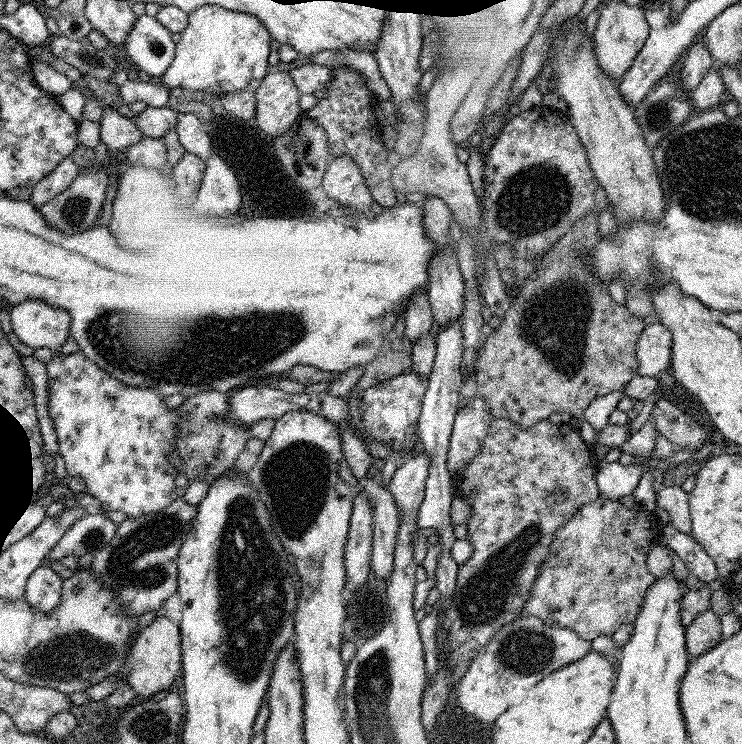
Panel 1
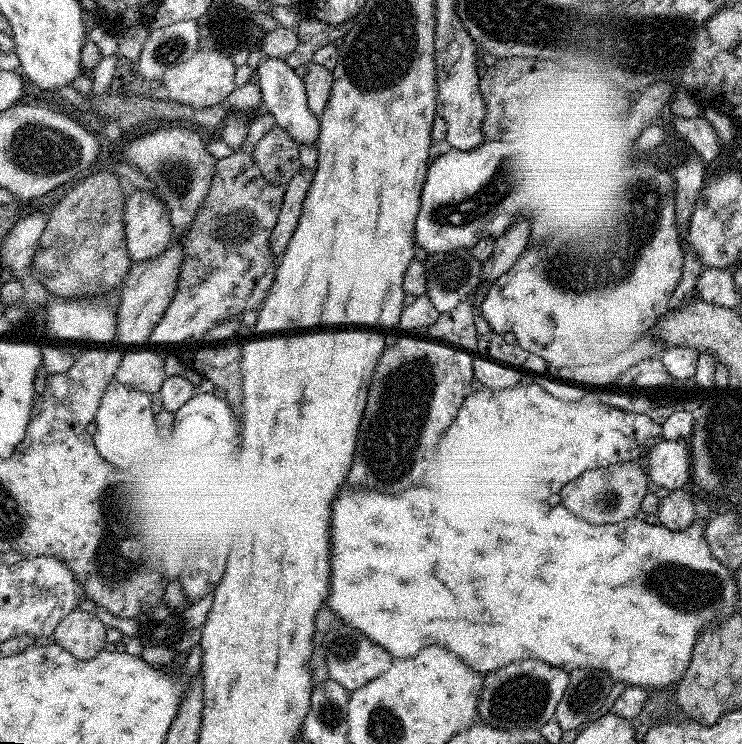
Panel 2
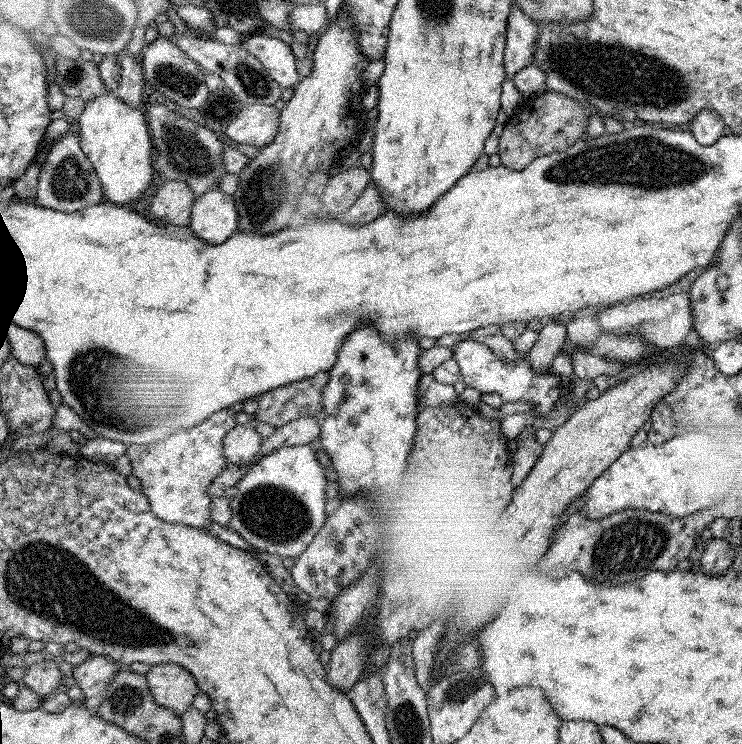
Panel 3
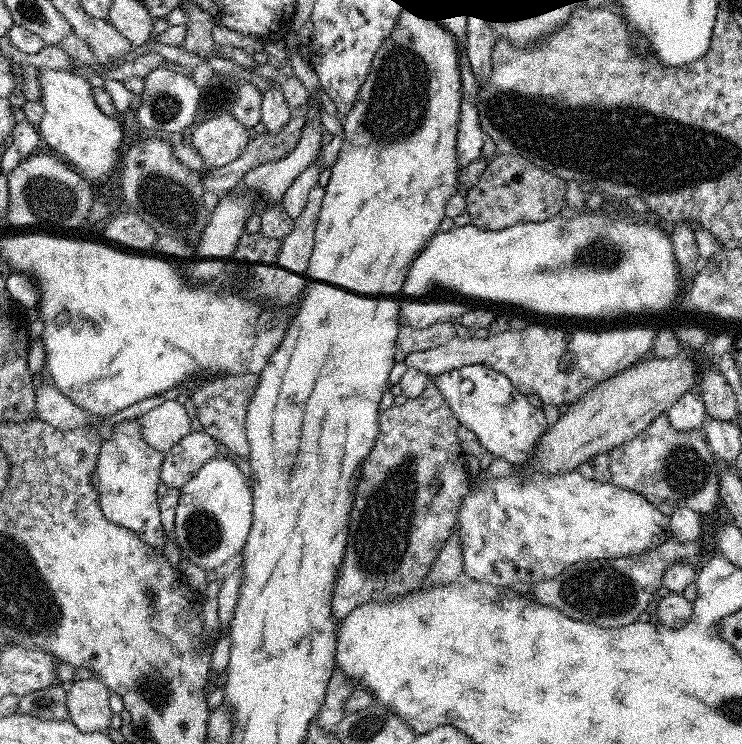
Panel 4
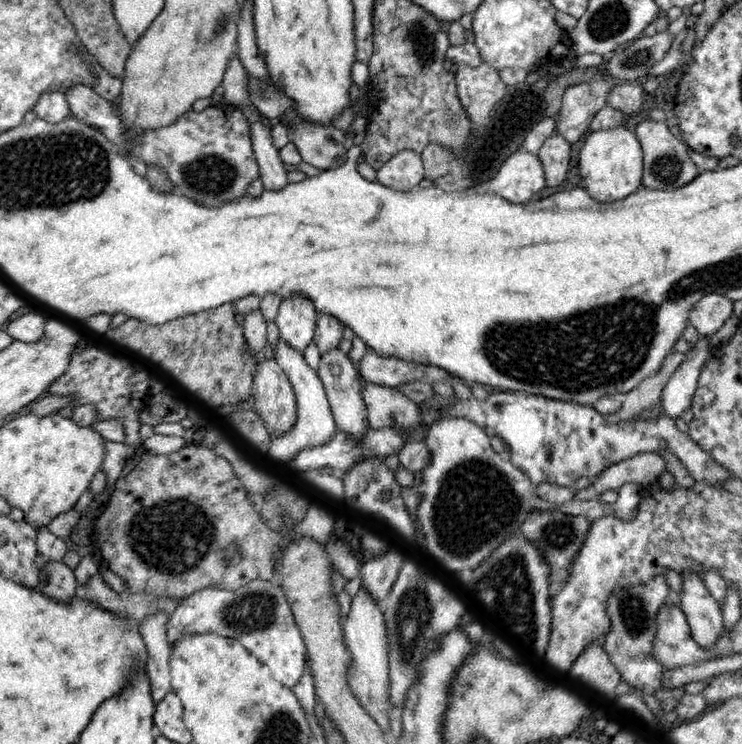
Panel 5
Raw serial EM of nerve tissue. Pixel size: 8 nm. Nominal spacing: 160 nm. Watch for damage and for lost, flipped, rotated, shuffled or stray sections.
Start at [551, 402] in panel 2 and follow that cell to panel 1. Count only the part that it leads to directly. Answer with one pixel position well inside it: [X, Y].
[741, 508]

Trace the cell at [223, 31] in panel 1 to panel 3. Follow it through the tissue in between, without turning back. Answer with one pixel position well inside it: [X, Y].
[281, 62]

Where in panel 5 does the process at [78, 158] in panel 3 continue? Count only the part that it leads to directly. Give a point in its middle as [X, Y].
[666, 162]

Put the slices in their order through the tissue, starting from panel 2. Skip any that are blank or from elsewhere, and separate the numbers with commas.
2, 4, 3, 5, 1

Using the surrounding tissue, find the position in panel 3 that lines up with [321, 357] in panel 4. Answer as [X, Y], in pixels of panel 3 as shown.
[371, 336]

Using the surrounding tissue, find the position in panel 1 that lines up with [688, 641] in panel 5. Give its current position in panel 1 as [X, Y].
[51, 644]

